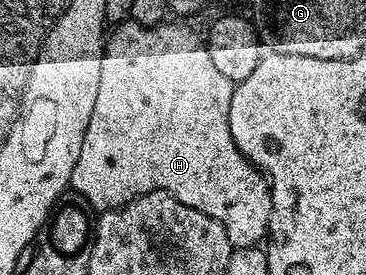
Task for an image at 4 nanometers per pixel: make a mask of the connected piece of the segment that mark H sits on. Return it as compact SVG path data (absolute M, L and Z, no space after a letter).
M125 22L113 37L108 37L101 53L95 110L91 110L91 122L87 122L83 150L79 150L79 162L71 170L69 188L77 191L97 214L122 208L148 192L166 192L219 221L234 248L256 247L268 235L273 199L268 179L245 159L231 138L229 111L234 81L214 66L208 47L193 37L191 29L169 23L146 26Z

